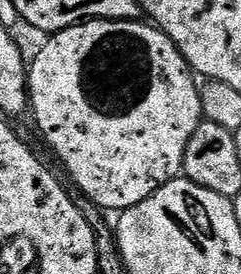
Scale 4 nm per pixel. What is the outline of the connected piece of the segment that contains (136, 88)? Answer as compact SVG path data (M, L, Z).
M87 20L82 23L64 28L61 32L52 33L49 40L37 52L37 57L32 57L27 68L29 78L29 106L31 117L37 123L45 144L61 159L63 167L69 171L71 179L77 183L77 188L93 204L101 208L117 208L124 210L143 202L155 190L159 190L167 182L178 179L182 175L185 166L185 151L187 142L191 142L191 134L203 122L201 114L201 90L189 63L183 58L183 54L167 38L167 34L160 28L149 22L141 20Z

